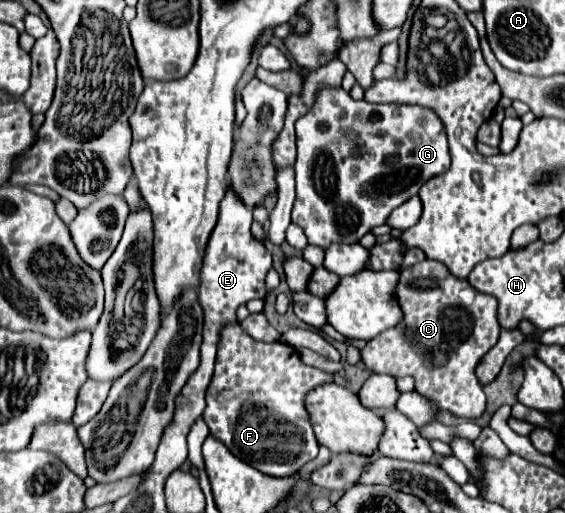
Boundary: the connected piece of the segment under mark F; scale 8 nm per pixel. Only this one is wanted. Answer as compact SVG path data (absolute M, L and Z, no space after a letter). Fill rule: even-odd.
M239 322L225 324L219 332L215 374L207 388L203 420L209 432L237 458L267 476L287 478L297 474L319 450L305 408L305 396L309 390L331 382L333 374L303 364L293 346L285 342L259 342Z

